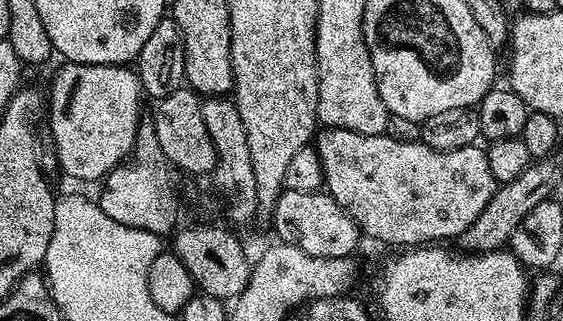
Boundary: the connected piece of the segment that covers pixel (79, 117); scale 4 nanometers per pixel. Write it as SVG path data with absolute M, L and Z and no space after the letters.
M62 63L53 85L47 92L47 127L53 135L57 157L61 163L61 172L73 180L97 180L108 176L112 168L117 167L132 153L137 137L137 127L143 119L141 100L143 89L141 78L132 67L124 64L71 64Z

